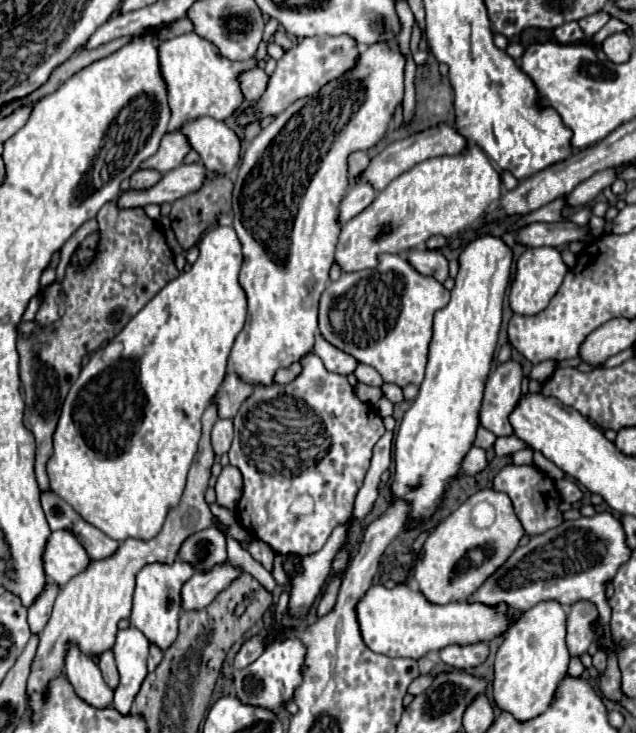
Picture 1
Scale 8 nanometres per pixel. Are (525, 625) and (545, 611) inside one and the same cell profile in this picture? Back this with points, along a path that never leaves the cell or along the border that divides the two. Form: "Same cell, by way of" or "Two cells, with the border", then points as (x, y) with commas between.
Same cell, by way of (538, 625)

